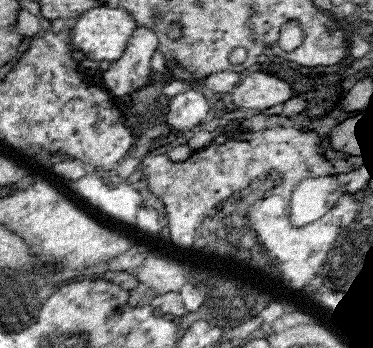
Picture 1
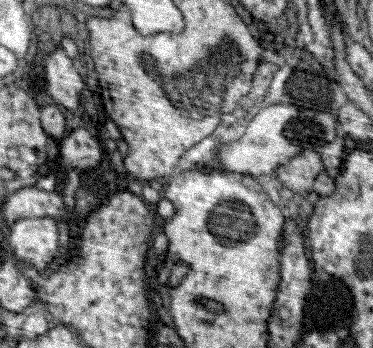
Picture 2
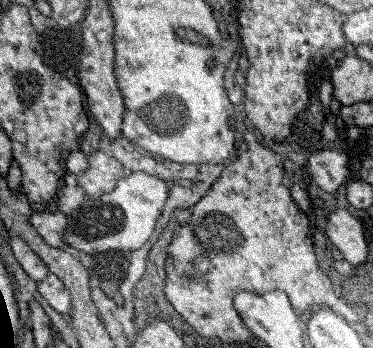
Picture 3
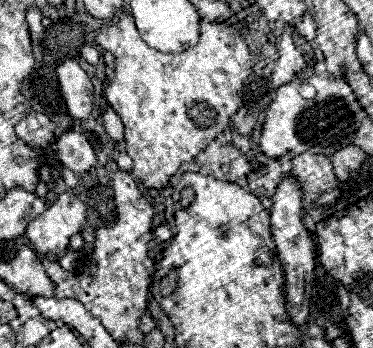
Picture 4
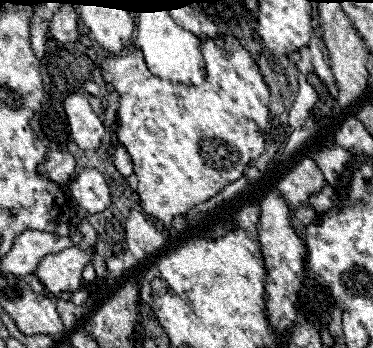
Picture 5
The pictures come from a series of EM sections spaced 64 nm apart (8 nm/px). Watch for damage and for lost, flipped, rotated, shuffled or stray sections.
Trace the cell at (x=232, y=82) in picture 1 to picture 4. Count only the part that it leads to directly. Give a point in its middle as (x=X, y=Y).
(x=36, y=130)

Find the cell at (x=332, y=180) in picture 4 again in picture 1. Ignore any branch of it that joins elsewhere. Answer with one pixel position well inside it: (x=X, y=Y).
(x=162, y=269)

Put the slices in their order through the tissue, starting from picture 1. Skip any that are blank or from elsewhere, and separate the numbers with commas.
1, 2, 3, 5, 4

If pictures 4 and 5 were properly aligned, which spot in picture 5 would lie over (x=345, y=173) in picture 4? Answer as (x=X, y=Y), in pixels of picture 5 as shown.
(x=338, y=180)

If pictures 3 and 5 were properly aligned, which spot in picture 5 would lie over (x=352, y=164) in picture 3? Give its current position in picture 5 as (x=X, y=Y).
(x=71, y=195)

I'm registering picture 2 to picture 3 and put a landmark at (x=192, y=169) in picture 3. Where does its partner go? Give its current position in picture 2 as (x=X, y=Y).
(x=213, y=168)

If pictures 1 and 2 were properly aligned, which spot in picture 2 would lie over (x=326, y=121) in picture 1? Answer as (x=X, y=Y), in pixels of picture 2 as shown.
(x=77, y=10)

